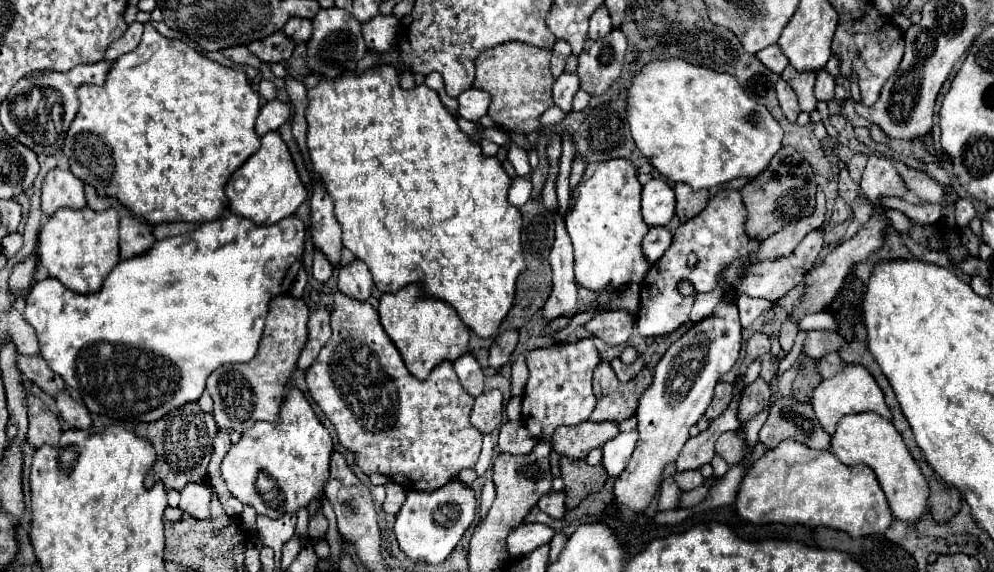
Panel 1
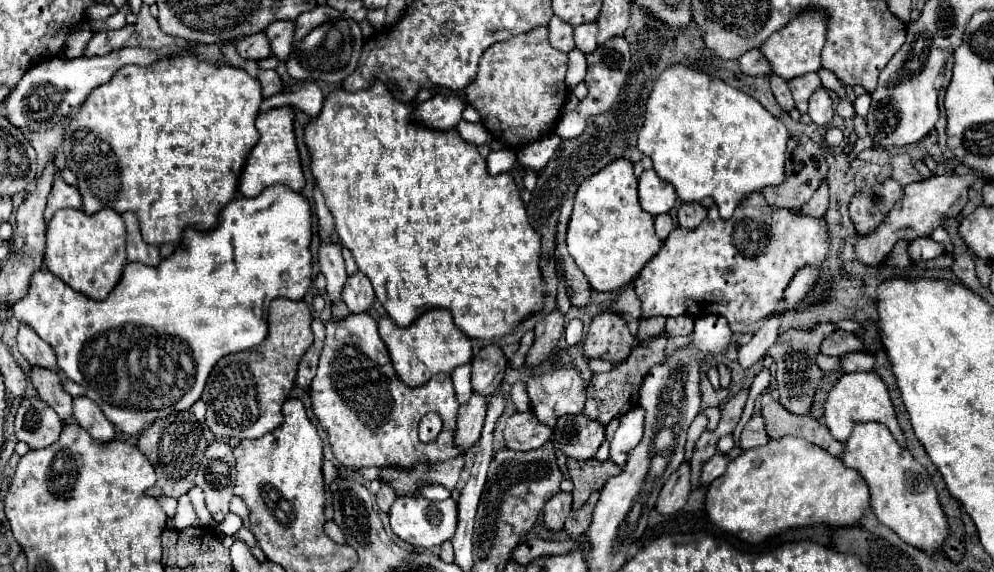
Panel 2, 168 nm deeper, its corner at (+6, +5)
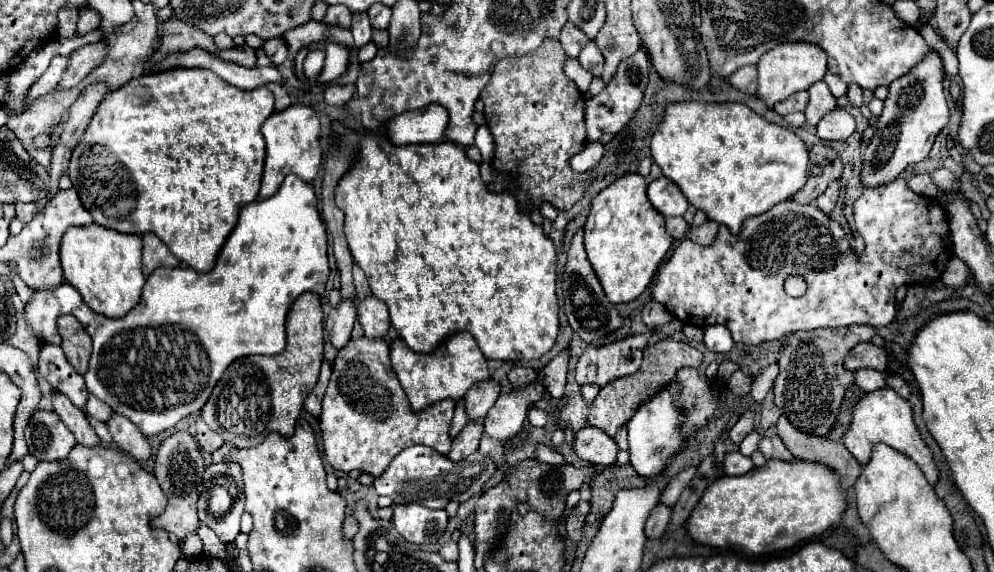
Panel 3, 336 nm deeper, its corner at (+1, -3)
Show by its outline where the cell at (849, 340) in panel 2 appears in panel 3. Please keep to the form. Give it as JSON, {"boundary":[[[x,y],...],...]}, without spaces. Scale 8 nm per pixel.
{"boundary":[[[860,342],[860,346],[854,346],[850,354],[846,354],[844,364],[848,370],[858,368],[872,368],[872,370],[886,370],[886,352],[872,342]]]}

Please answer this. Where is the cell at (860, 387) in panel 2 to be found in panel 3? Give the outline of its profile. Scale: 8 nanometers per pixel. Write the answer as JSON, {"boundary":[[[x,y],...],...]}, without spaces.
{"boundary":[[[880,388],[880,390],[868,392],[852,406],[852,422],[844,434],[844,446],[850,450],[850,454],[860,464],[866,464],[870,460],[870,452],[872,452],[872,446],[876,442],[884,442],[890,448],[910,456],[922,468],[928,482],[932,486],[936,484],[938,470],[936,470],[936,464],[932,460],[932,452],[928,450],[928,446],[924,444],[924,440],[920,438],[920,434],[914,426],[910,404],[904,398],[900,398],[892,388]]]}

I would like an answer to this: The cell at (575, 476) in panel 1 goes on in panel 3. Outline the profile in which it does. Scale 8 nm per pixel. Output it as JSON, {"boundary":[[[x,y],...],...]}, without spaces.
{"boundary":[[[612,464],[606,470],[598,472],[592,478],[592,500],[590,500],[590,514],[586,516],[586,522],[594,522],[596,518],[602,518],[606,512],[610,512],[614,496],[622,488],[642,488],[646,484],[646,478],[634,472],[630,464],[618,466]]]}

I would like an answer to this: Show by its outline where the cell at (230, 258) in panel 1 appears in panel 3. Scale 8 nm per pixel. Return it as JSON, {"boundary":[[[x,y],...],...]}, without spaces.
{"boundary":[[[290,174],[274,196],[254,200],[240,210],[240,220],[210,272],[194,272],[192,268],[154,270],[146,278],[140,302],[122,318],[106,318],[92,312],[78,290],[64,282],[54,290],[34,290],[32,300],[24,306],[24,318],[38,340],[56,346],[60,346],[60,316],[72,314],[84,324],[94,342],[90,364],[84,374],[88,392],[134,422],[146,438],[152,438],[164,430],[172,430],[182,418],[200,412],[212,394],[212,388],[236,358],[248,354],[280,354],[286,346],[286,312],[302,292],[310,290],[322,294],[328,272],[326,230],[316,208],[312,184]]]}

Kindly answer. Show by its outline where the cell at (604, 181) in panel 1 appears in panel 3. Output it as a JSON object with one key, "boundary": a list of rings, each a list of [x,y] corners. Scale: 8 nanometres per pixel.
{"boundary":[[[624,174],[592,200],[584,226],[584,248],[610,302],[636,300],[650,284],[670,246],[672,238],[664,230],[664,216],[648,202],[646,180],[640,174]]]}

